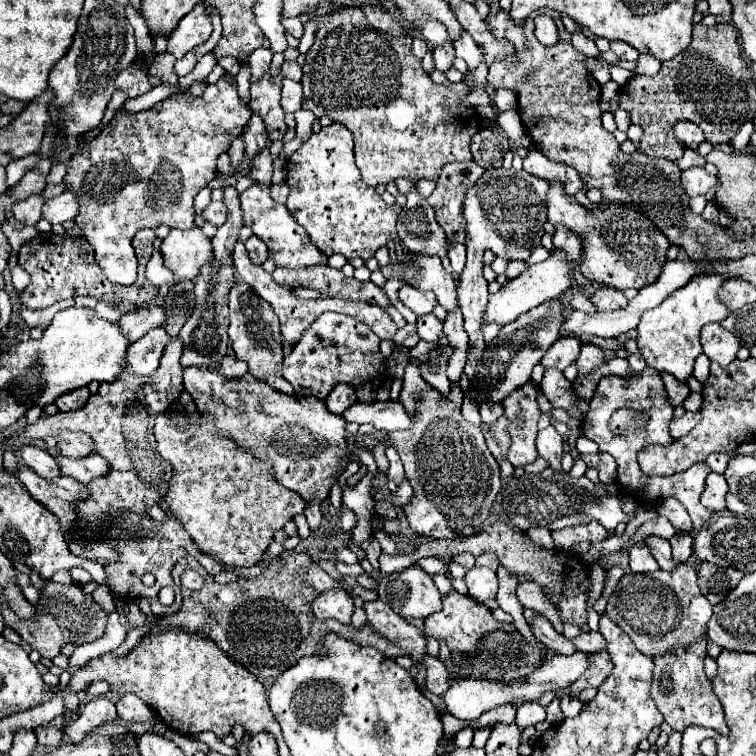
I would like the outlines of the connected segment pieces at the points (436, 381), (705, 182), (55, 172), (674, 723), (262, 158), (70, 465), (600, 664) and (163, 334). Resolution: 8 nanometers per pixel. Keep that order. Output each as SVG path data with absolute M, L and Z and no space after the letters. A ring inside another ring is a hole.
M433 355L427 363L423 363L420 366L420 371L423 379L427 379L427 382L435 387L442 394L447 395L451 390L451 383L445 375L445 369L447 369L447 355Z
M693 167L681 173L681 185L689 197L705 195L713 185L717 185L717 177L709 175L703 167Z
M59 163L59 165L51 167L51 171L47 175L47 183L61 183L65 173L67 173L67 163Z
M699 639L699 643L693 643L687 649L677 647L675 651L671 651L671 655L663 655L655 659L651 697L655 699L665 721L675 731L685 731L689 725L701 725L701 727L711 727L725 735L727 725L725 725L723 707L715 697L715 693L711 691L711 681L703 673L705 657L707 657L707 641Z
M265 149L263 153L259 153L253 159L253 169L251 169L251 179L255 183L265 183L271 185L271 175L273 175L273 167L271 167L273 159L269 155L269 149Z
M89 455L87 459L67 459L67 457L57 457L61 465L61 475L73 477L75 481L87 485L97 477L109 475L109 463L101 455Z
M599 651L589 655L589 667L587 671L571 685L571 691L581 691L585 687L601 687L601 683L611 675L613 663L607 655L607 651Z
M163 327L151 329L139 341L135 341L127 347L123 371L133 373L133 375L151 375L151 373L155 373L155 369L159 367L163 347L169 339L171 337L167 335L167 331L163 331Z

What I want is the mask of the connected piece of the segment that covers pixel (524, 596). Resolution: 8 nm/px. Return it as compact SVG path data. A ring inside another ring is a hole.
M523 581L523 583L517 587L517 599L519 599L519 603L521 603L525 609L533 609L533 611L537 611L539 615L549 617L549 621L553 623L553 627L555 627L559 633L563 633L563 625L561 625L561 621L559 621L557 609L555 609L555 605L551 605L551 601L545 599L545 595L543 595L543 591L541 591L539 585L535 585L535 583L531 583L531 581Z

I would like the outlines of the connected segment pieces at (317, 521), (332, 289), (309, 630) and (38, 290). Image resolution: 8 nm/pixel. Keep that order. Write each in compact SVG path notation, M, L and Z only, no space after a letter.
M311 501L311 507L305 511L305 517L307 517L309 529L311 529L313 533L319 529L319 525L321 525L321 519L323 519L323 515L321 515L321 509L319 509L319 507L321 507L319 503Z
M315 265L315 267L305 267L303 271L291 271L291 269L275 269L273 271L273 281L283 285L283 287L307 287L307 289L317 289L329 297L339 297L339 299L349 299L349 301L367 301L371 305L379 307L389 307L393 305L387 293L377 287L371 281L357 281L347 279L341 271L331 269L329 265Z
M291 553L287 555L285 563L281 565L279 557L273 557L267 565L267 571L263 571L259 577L255 579L237 579L235 583L227 583L227 585L219 585L217 581L213 581L211 575L207 575L205 571L201 571L201 575L205 577L205 585L199 591L189 591L183 589L183 609L169 617L169 619L161 619L161 629L167 627L179 627L179 629L189 629L189 632L197 631L197 617L207 617L213 613L213 617L217 619L217 623L213 625L208 633L208 637L215 641L223 651L227 651L227 655L243 665L247 671L251 671L255 677L259 679L275 679L279 677L285 669L293 667L301 657L305 655L319 655L319 643L323 641L323 637L327 635L327 625L325 621L315 619L313 611L311 611L311 603L317 595L317 591L303 583L303 569L307 569L311 563L311 557L307 553Z
M143 229L135 235L135 249L139 251L139 261L141 261L139 277L131 287L115 287L111 281L107 281L103 271L97 267L93 247L87 243L87 239L67 237L67 235L61 237L55 233L39 233L33 241L25 243L17 255L19 265L31 275L31 283L21 293L23 307L37 311L37 309L51 307L53 303L57 303L61 299L69 299L69 297L77 297L77 295L97 297L99 301L105 301L107 305L111 305L123 313L135 311L139 307L147 307L157 295L157 289L145 277L145 265L151 259L155 237L157 235L153 229Z

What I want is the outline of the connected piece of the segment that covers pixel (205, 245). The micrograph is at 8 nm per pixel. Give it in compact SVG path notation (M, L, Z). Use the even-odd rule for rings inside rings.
M199 227L189 231L171 229L163 239L161 255L165 267L177 275L179 281L195 281L199 277L199 269L213 259L213 247L211 239Z

